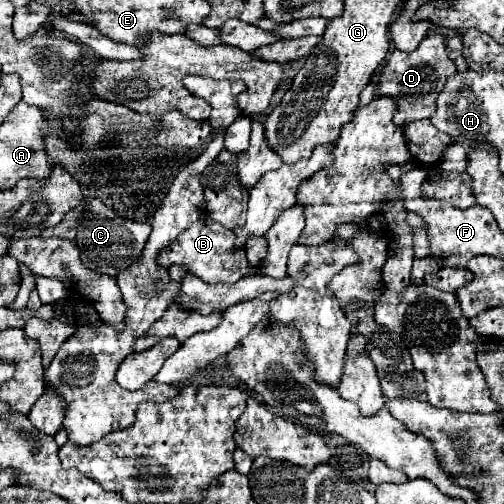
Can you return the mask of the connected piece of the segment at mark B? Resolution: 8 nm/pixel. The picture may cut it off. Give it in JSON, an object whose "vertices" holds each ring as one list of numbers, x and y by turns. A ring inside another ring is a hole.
{"vertices":[[210,217,198,219,188,229,184,229,174,243,160,251,158,265,162,265,164,269,180,265,206,283,236,283,240,277,246,277,250,273,250,265,246,261,246,253,242,249,234,249,234,241,236,235,224,229,220,223,212,221]]}

